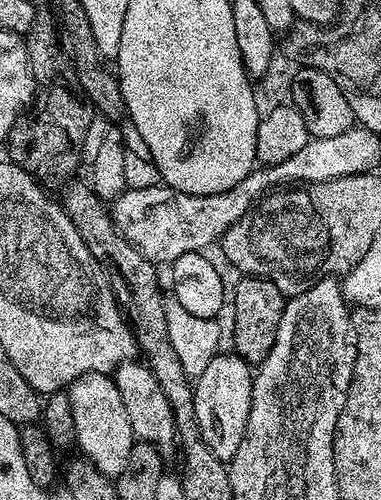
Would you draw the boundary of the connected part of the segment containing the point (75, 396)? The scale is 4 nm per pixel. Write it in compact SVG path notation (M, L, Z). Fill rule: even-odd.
M86 373L71 384L66 394L73 407L77 449L83 452L80 454L107 477L119 477L137 438L129 423L129 415L125 415L125 403L121 403L121 391L117 391L114 376Z

